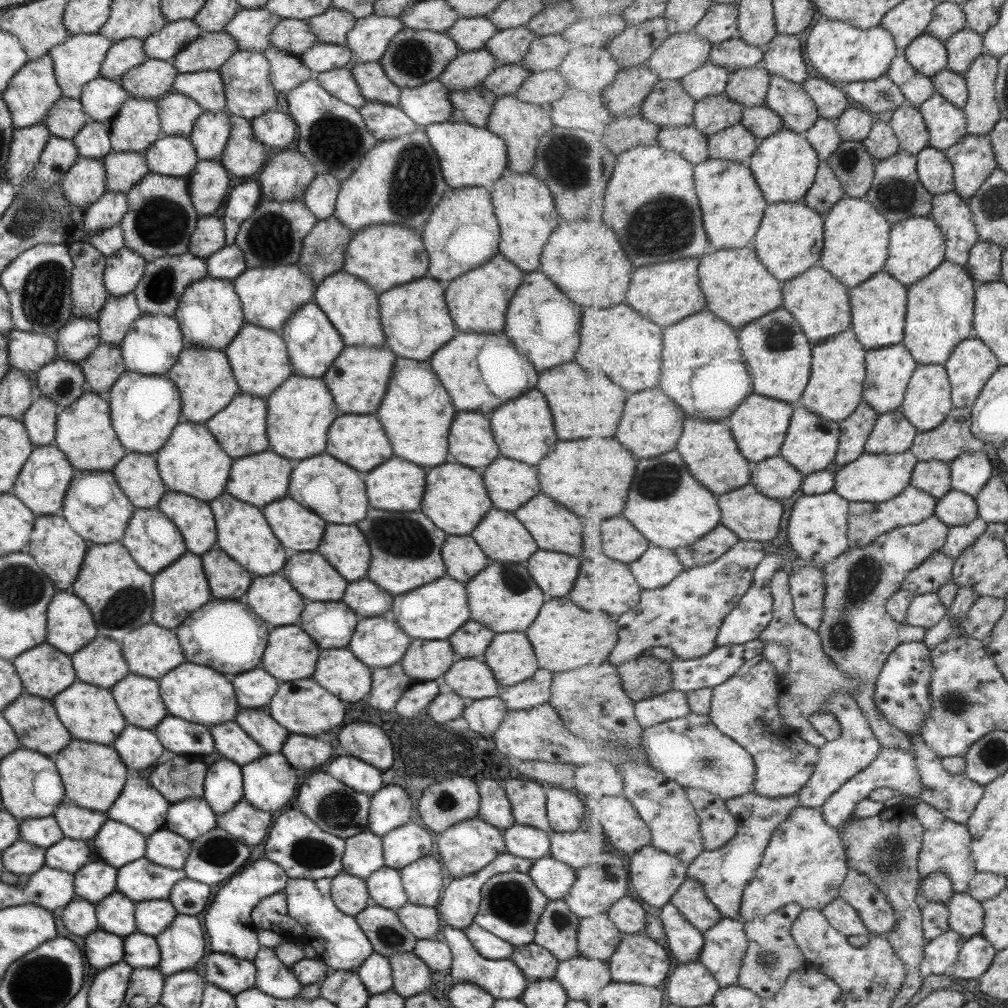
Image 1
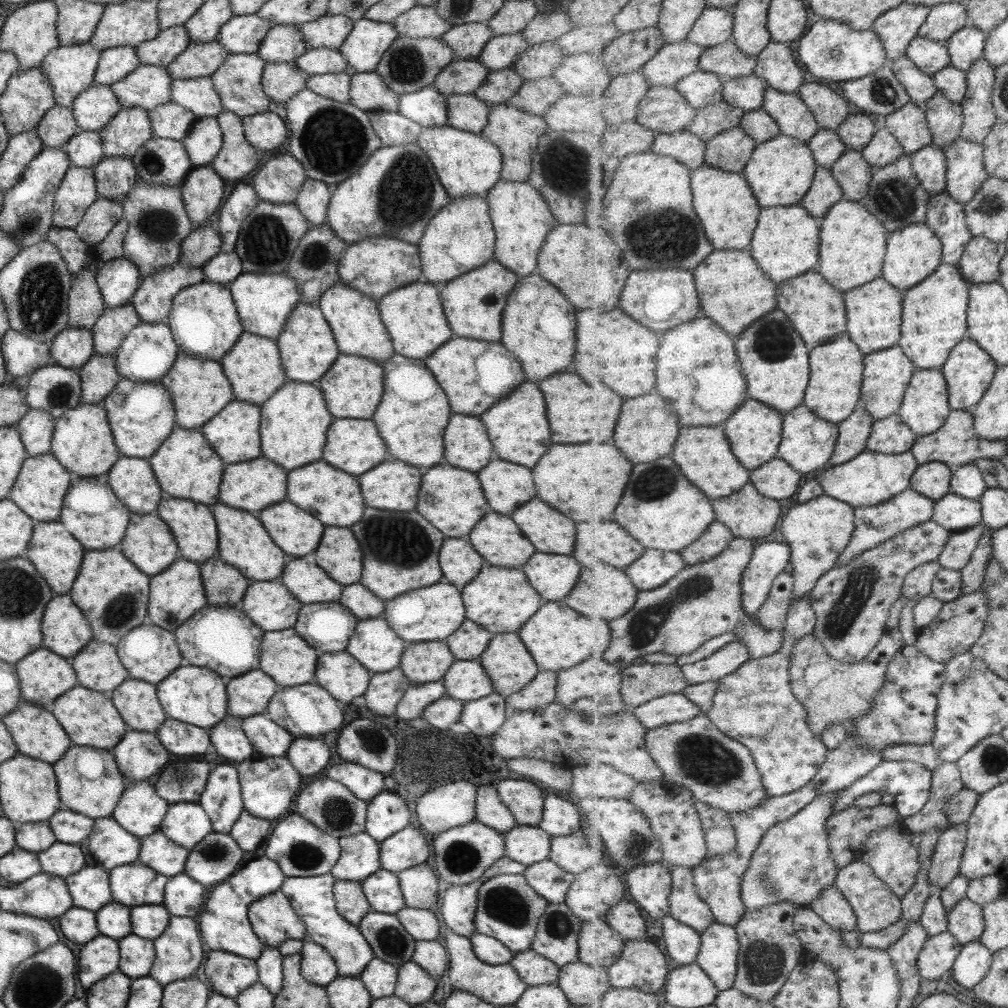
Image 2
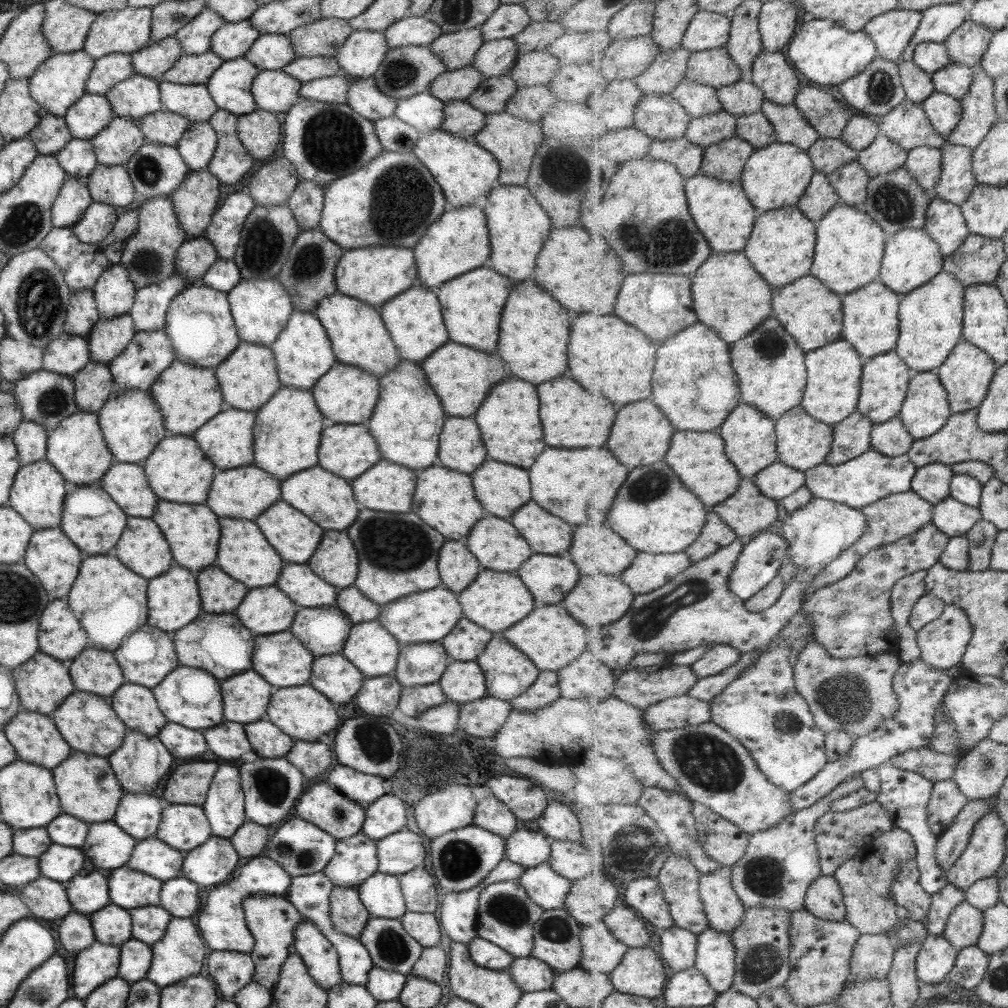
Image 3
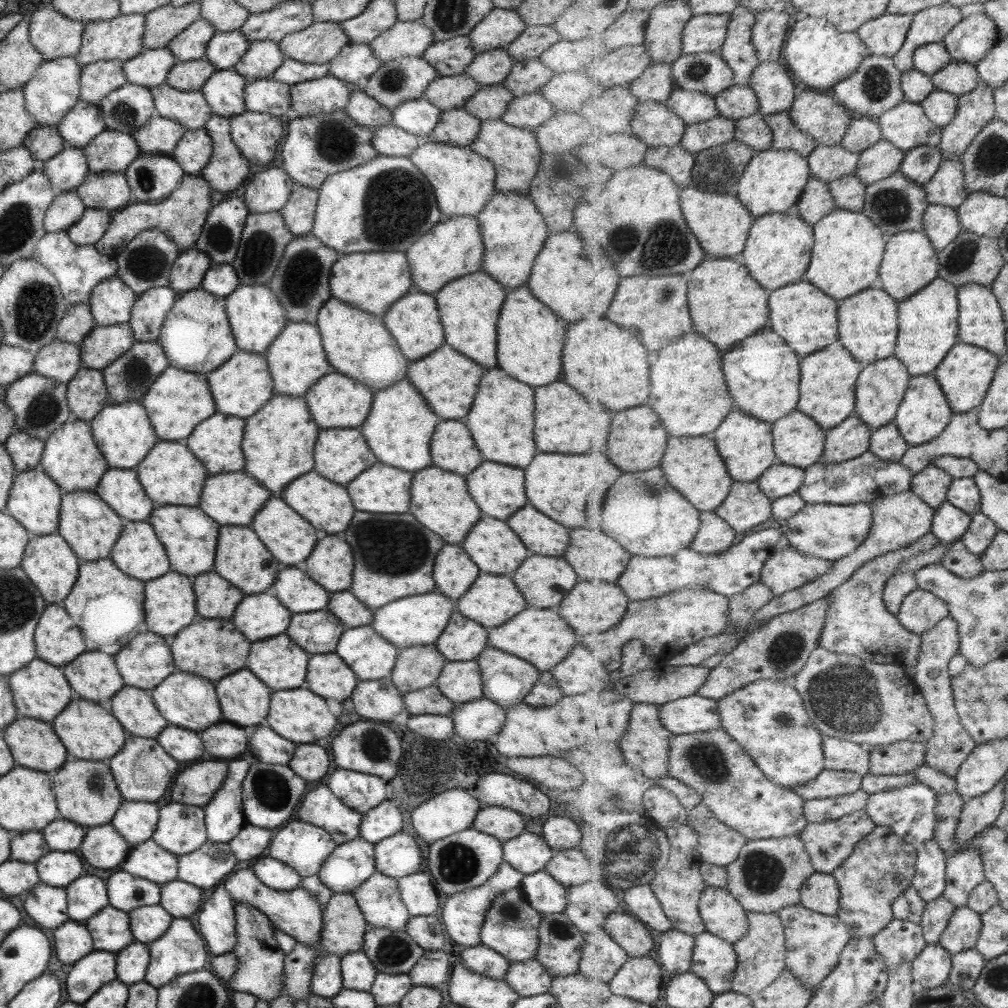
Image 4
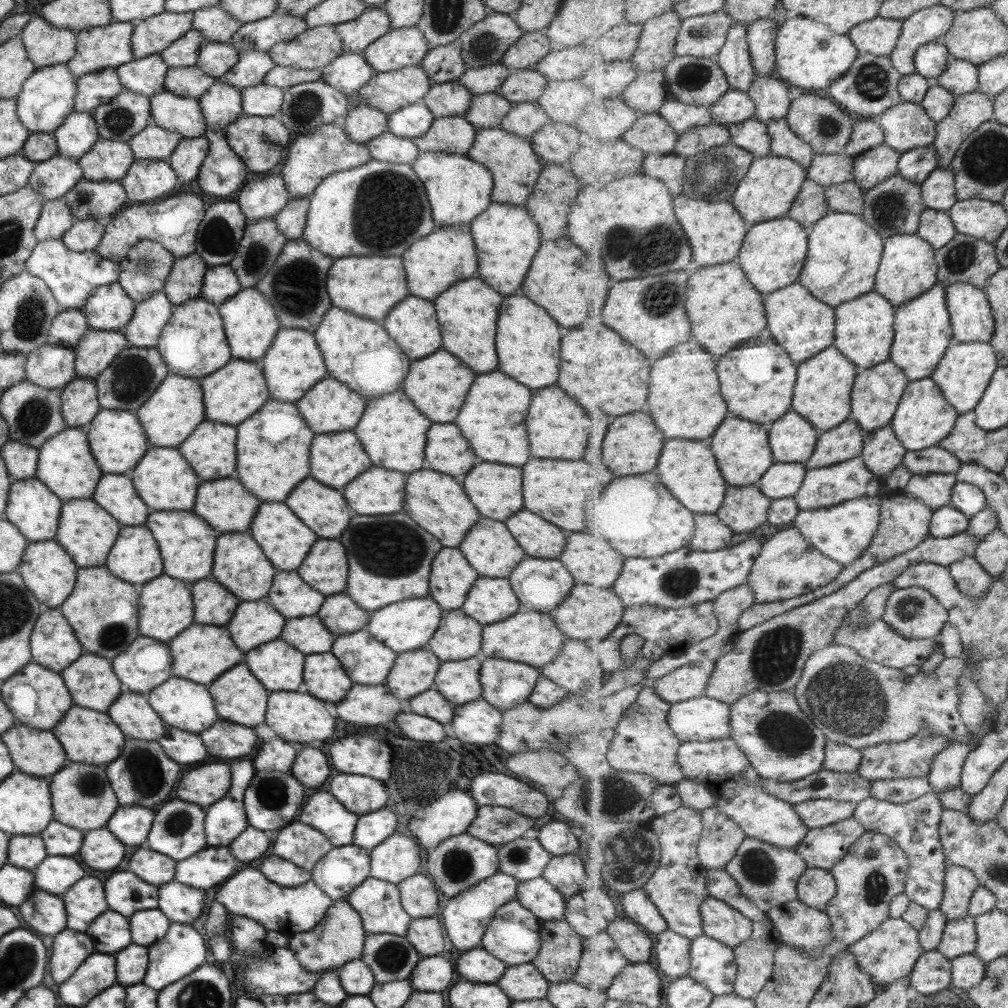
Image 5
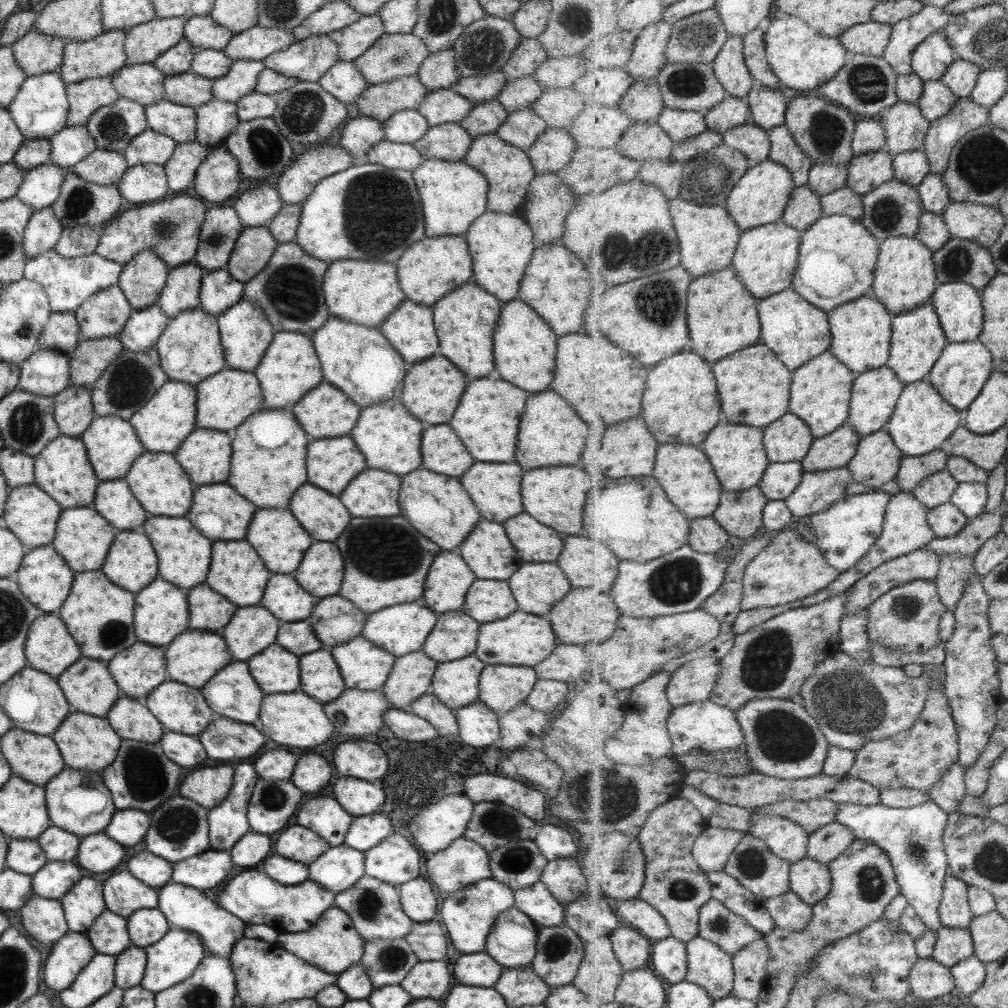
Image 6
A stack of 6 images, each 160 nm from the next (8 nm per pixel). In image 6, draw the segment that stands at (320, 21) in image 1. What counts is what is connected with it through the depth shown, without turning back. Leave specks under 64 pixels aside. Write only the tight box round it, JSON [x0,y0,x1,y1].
[262,34,337,82]

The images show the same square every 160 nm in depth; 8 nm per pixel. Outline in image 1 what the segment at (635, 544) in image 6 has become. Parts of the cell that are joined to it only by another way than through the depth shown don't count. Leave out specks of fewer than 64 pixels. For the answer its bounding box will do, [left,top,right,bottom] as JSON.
[622,449,722,549]

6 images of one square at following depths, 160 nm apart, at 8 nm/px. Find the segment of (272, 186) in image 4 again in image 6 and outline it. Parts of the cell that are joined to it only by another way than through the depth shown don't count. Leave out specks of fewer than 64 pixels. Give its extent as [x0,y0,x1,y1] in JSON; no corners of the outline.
[233,185,282,227]

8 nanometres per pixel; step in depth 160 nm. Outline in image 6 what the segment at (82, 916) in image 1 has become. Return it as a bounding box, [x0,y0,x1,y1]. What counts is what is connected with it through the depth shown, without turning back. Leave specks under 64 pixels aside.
[44,930,95,992]

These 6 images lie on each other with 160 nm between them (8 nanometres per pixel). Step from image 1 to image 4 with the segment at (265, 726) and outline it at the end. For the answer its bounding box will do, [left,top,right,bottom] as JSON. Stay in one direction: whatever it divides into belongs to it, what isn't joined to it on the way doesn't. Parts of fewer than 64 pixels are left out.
[248,728,294,766]

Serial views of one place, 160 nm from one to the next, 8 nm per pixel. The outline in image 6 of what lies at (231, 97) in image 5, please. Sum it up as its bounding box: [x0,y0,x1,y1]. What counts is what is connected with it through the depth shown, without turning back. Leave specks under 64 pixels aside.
[194,98,237,149]

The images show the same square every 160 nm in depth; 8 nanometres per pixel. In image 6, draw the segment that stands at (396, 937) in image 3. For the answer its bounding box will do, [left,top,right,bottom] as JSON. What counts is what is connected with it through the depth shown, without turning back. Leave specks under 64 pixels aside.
[359,938,417,989]

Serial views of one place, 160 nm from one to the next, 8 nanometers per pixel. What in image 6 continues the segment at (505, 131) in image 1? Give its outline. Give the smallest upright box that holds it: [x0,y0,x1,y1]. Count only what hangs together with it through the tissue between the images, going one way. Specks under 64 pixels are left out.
[465,134,534,214]

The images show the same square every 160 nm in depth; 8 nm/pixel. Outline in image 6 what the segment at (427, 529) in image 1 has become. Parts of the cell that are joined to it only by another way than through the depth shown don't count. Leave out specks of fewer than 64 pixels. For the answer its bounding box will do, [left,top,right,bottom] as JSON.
[335,518,439,612]

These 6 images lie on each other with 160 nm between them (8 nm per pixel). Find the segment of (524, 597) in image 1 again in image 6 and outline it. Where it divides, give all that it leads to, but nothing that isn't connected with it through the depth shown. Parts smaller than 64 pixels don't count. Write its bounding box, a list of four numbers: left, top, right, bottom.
[460,580,516,624]

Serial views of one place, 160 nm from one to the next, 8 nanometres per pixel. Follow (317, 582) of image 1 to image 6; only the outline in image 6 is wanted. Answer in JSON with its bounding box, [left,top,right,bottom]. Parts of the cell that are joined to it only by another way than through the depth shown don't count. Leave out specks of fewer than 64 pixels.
[259,574,319,623]

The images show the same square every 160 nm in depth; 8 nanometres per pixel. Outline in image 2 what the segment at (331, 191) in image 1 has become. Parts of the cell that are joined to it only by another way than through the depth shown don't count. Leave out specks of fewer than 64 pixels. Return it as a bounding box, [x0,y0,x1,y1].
[293,178,330,226]

